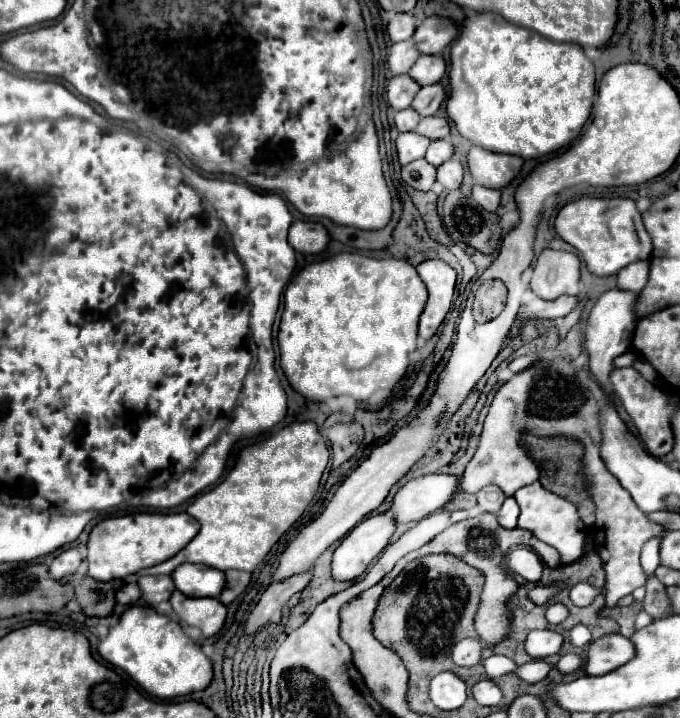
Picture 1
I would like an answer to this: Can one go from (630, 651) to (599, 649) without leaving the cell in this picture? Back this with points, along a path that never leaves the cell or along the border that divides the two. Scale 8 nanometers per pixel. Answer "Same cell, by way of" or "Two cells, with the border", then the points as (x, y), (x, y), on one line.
Same cell, by way of (614, 655)

